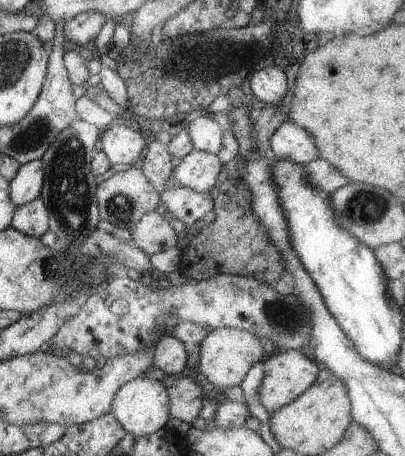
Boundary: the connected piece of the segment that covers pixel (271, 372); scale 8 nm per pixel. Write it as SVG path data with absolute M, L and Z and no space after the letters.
M298 349L266 357L263 363L265 378L260 388L260 401L270 413L301 396L322 369Z

